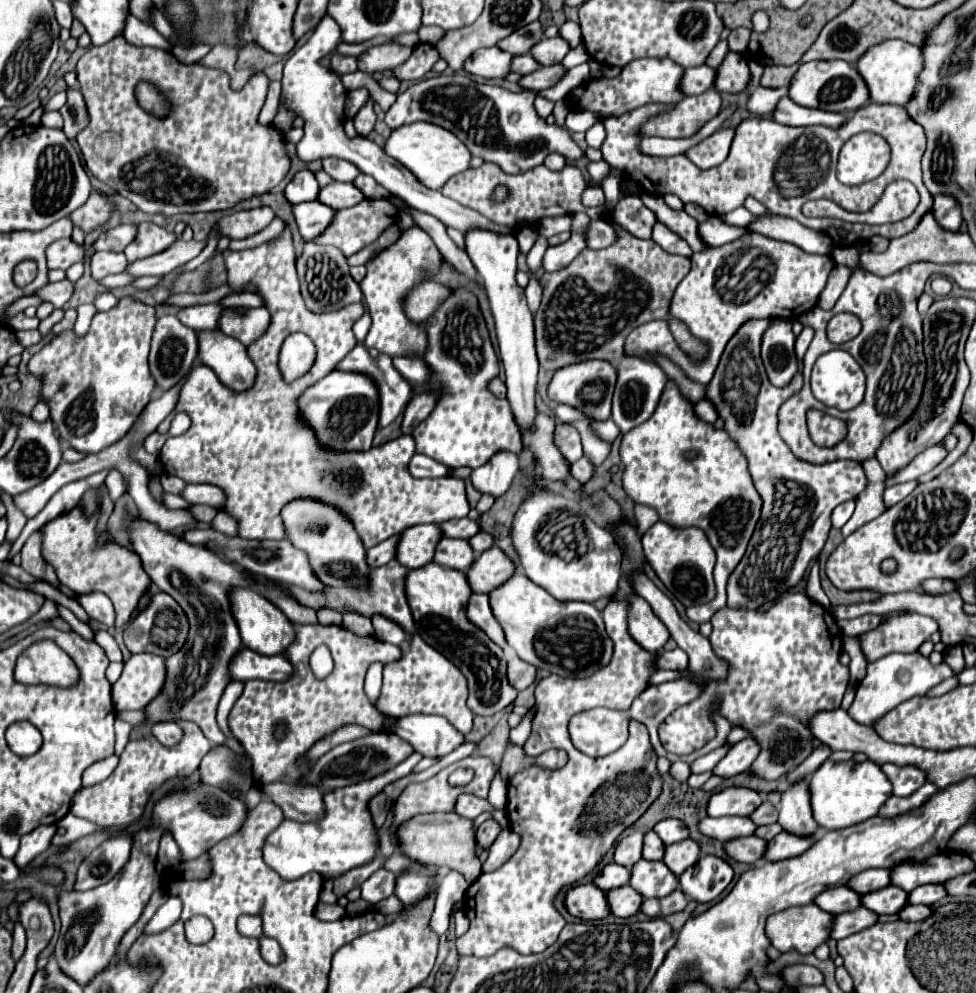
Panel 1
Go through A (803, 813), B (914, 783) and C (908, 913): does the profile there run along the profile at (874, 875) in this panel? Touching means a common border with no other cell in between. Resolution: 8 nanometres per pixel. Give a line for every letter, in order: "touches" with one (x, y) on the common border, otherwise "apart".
A: apart
B: apart
C: apart

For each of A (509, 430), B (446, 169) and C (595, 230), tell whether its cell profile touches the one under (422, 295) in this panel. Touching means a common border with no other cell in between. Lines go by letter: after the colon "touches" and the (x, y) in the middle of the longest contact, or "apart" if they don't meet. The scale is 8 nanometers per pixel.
A: touches (440, 306)
B: apart
C: apart

